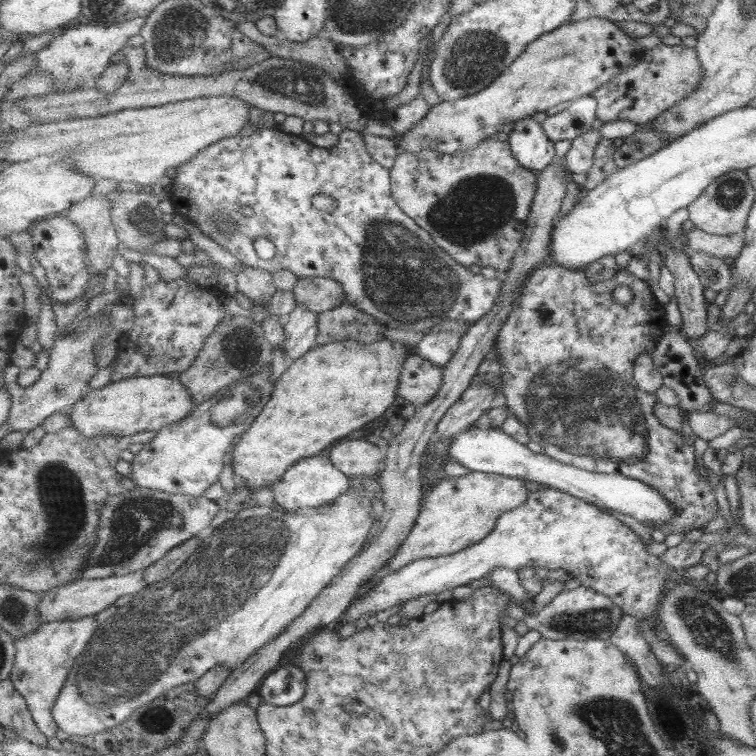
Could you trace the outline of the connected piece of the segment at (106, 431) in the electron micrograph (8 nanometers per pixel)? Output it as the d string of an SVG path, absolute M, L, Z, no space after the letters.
M175 375L140 376L120 382L112 381L101 389L92 389L85 398L77 402L70 420L74 422L74 428L80 430L80 434L84 434L86 438L133 436L148 431L160 432L164 426L184 421L195 407L190 389Z

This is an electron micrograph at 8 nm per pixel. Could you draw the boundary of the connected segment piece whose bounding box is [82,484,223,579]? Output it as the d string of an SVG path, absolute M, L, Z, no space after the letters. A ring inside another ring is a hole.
M129 484L129 489L120 496L108 499L103 510L99 541L89 554L88 569L82 578L108 578L147 570L183 542L203 536L222 512L222 505L206 496L191 498L189 494L173 495L164 490Z

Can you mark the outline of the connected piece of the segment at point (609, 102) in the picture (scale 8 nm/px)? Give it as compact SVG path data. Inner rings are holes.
M661 43L645 49L640 55L636 64L624 69L591 94L597 102L595 113L598 120L604 123L628 120L636 124L646 124L698 90L703 70L697 52L692 47L682 43L674 46Z

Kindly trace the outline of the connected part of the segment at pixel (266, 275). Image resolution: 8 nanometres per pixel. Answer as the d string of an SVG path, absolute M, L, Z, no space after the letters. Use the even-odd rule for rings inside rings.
M242 265L237 280L239 290L254 301L270 303L277 291L276 284L274 284L274 273L262 268Z

